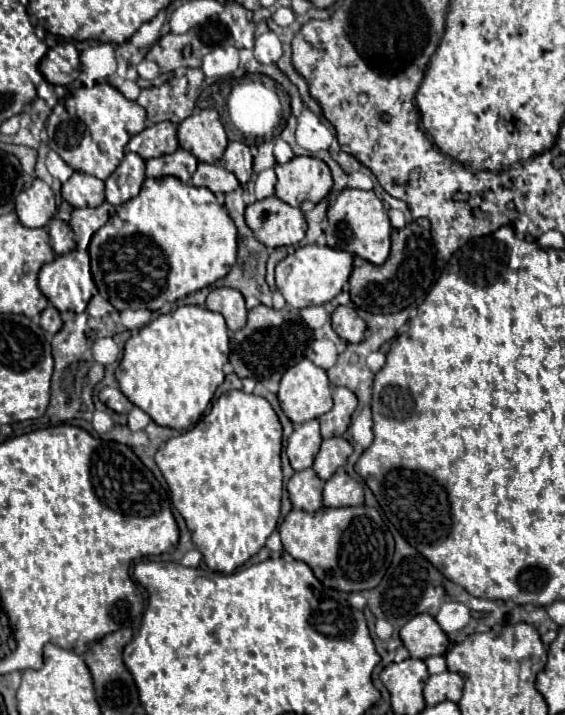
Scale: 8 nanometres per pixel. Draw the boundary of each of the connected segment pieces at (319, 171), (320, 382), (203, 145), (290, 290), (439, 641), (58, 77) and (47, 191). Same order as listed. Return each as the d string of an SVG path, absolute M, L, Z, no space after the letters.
M309 155L293 157L283 165L275 165L275 173L275 195L293 207L299 207L303 201L319 203L333 187L327 163Z
M303 359L285 371L277 397L281 409L295 425L317 419L333 407L331 383L325 369L309 359Z
M213 108L198 110L191 117L187 117L177 127L177 141L179 147L191 151L199 161L203 163L217 163L227 147L227 133L219 121L219 113Z
M305 245L297 247L291 255L287 255L283 261L275 267L275 283L281 295L285 297L287 305L293 309L309 307L309 305L325 305L333 297L339 295L341 287L349 279L353 269L353 255L349 251L331 249L331 247L319 247L319 245Z
M415 615L407 621L401 629L401 641L415 659L443 655L449 649L449 637L431 615Z
M71 42L59 43L47 51L39 71L51 85L69 85L80 72L80 54Z
M35 179L19 193L19 199L15 201L15 211L25 227L43 227L57 211L51 187L45 181Z

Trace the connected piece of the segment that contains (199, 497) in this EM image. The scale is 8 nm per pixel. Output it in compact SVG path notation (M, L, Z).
M229 391L213 403L211 411L193 429L171 437L155 455L155 461L171 489L173 505L183 515L193 543L213 571L231 573L247 563L277 527L283 493L281 431L279 417L267 399L247 395L245 391Z

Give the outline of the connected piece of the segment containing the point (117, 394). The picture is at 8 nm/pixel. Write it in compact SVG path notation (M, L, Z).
M103 387L99 391L99 399L113 411L117 413L129 413L133 409L133 403L121 393L121 389L117 387Z

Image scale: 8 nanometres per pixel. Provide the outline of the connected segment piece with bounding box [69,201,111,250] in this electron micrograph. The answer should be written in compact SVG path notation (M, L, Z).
M105 201L99 207L87 207L87 209L73 209L71 213L71 229L73 229L73 241L75 247L73 249L87 249L89 247L91 237L95 231L99 231L107 219L111 215L111 205Z

